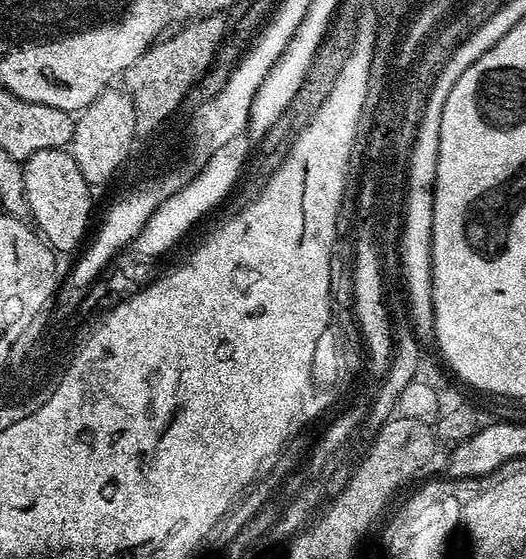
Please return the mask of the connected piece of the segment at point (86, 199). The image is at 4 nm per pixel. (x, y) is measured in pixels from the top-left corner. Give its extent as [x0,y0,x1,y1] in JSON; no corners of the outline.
[24,147,92,253]

